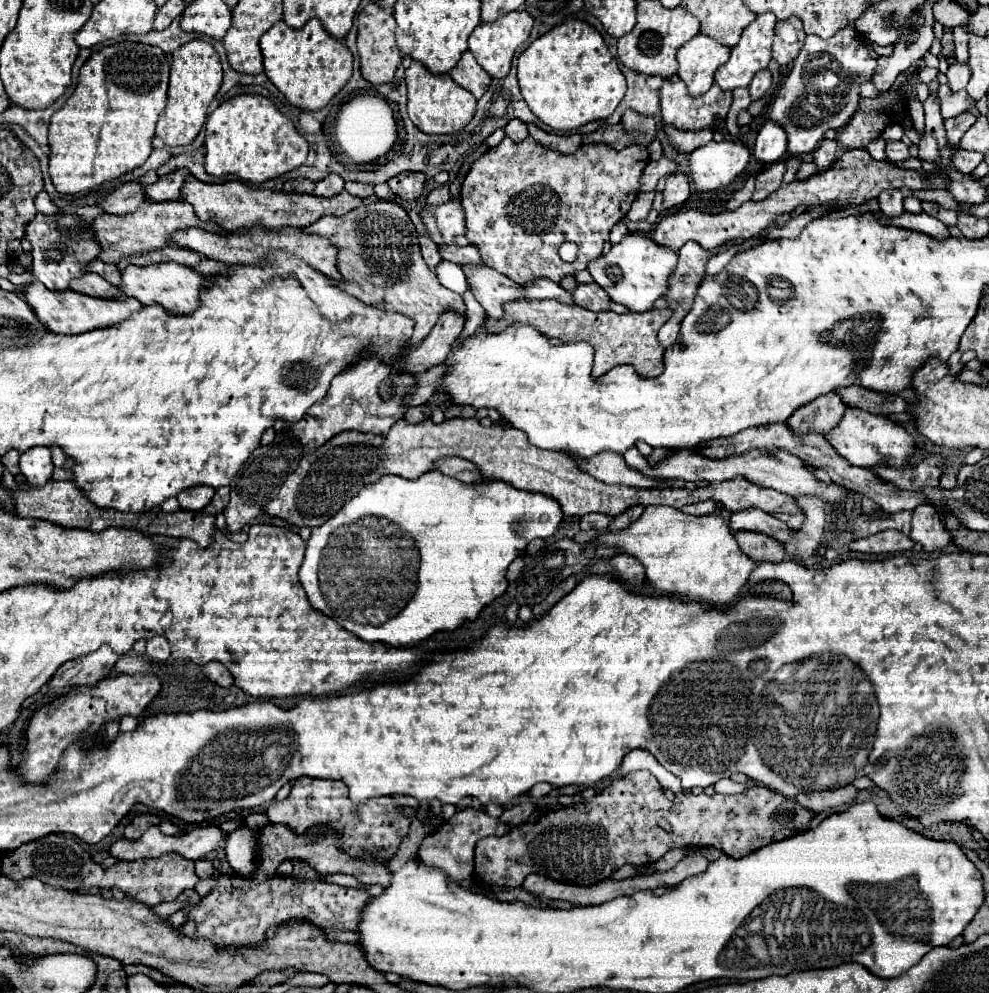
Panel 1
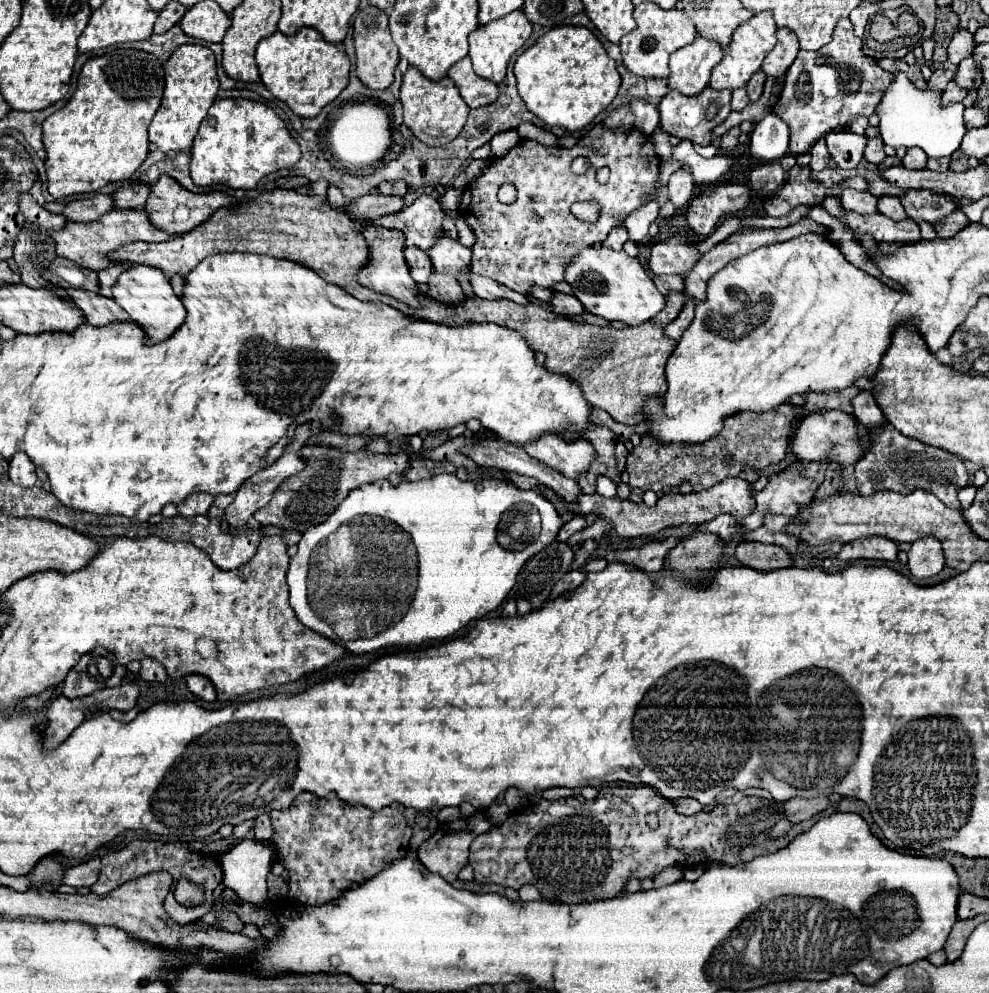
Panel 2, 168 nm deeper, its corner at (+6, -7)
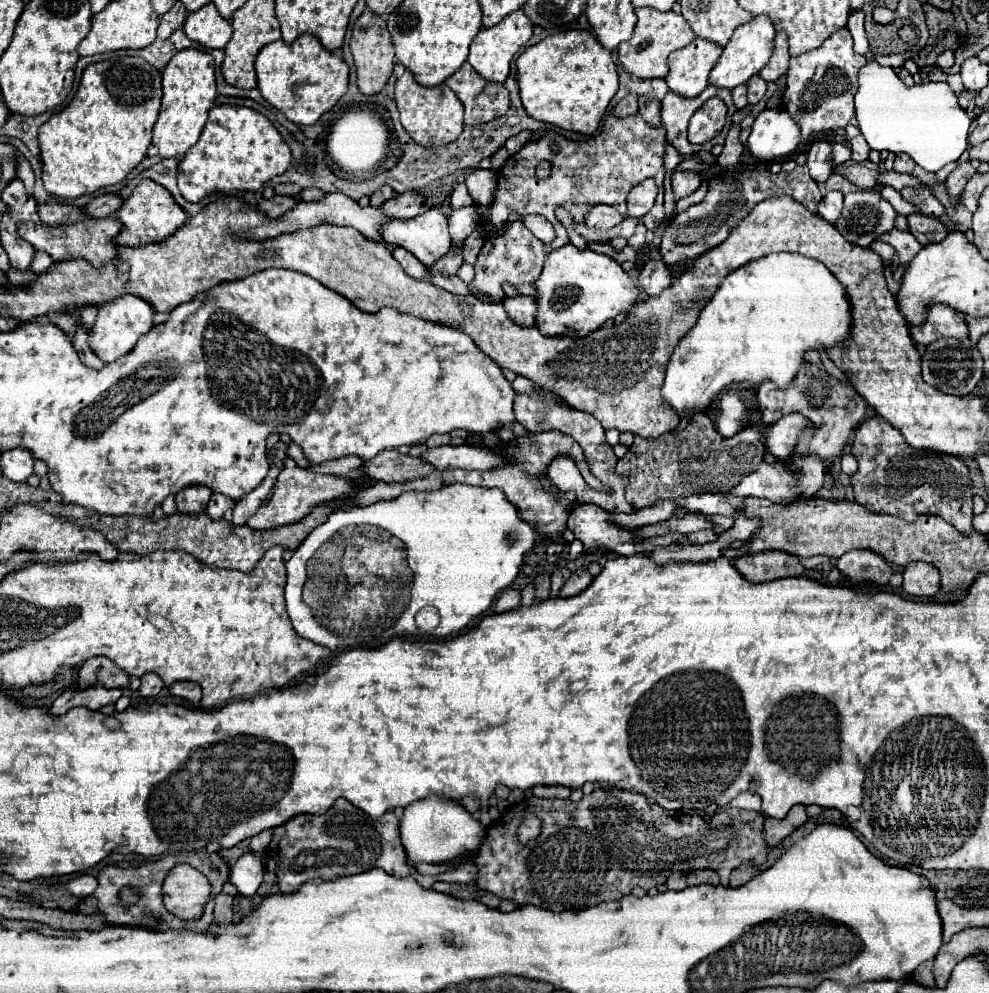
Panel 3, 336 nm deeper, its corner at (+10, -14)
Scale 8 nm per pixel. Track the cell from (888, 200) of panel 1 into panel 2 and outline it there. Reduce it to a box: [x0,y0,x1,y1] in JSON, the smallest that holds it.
[840,188,878,214]

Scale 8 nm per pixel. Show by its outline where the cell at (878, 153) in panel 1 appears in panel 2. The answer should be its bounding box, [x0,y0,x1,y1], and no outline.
[826,131,866,169]

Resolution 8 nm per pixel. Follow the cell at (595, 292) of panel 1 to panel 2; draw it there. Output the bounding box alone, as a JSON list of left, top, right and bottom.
[548,292,584,316]

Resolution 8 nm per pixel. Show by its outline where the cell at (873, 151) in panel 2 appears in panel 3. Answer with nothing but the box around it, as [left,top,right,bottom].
[850,135,870,163]

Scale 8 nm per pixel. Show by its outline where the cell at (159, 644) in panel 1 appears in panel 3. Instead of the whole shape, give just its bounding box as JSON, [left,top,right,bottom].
[140,673,164,697]

